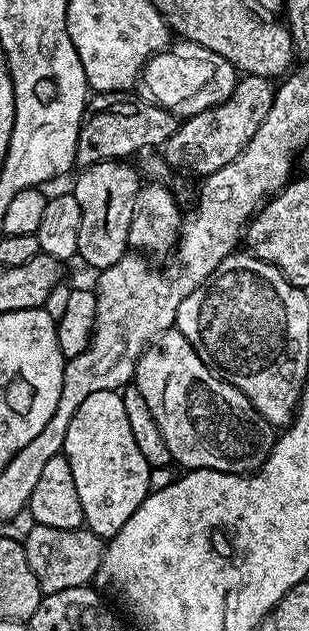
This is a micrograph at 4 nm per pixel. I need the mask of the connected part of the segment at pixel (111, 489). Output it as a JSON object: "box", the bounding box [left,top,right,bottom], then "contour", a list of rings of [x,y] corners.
{"box":[63,390,151,539],"contour":[[[118,390],[95,391],[95,395],[87,395],[87,399],[80,405],[79,411],[75,411],[71,423],[67,423],[67,439],[65,440],[63,456],[71,463],[71,475],[75,475],[75,488],[79,490],[79,503],[83,503],[84,528],[90,529],[95,535],[104,539],[114,537],[123,527],[123,523],[127,523],[127,519],[131,519],[131,515],[135,515],[135,511],[143,503],[143,499],[149,496],[151,492],[151,484],[149,485],[151,466],[147,463],[147,459],[143,459],[142,453],[139,452],[139,447],[135,443],[135,435],[131,435],[131,422],[127,419],[127,411],[123,408],[123,399]]]}

